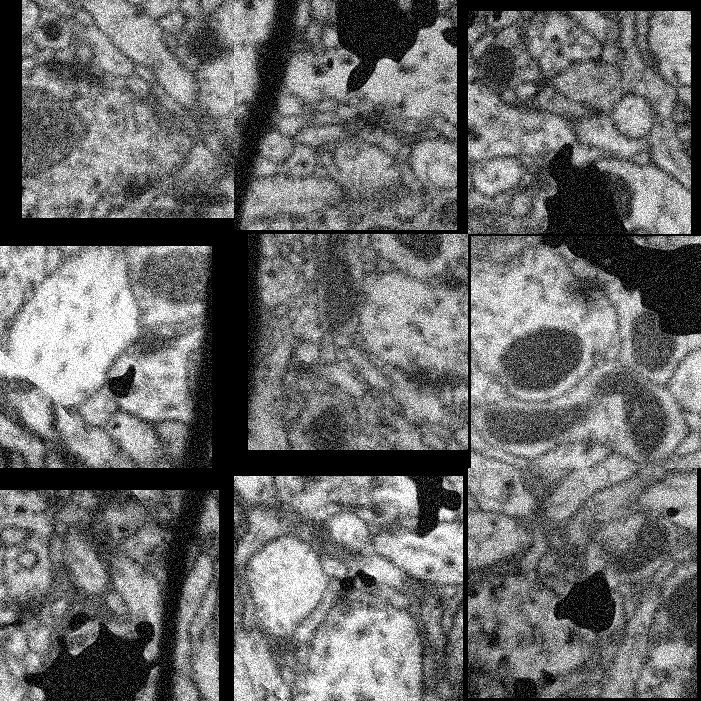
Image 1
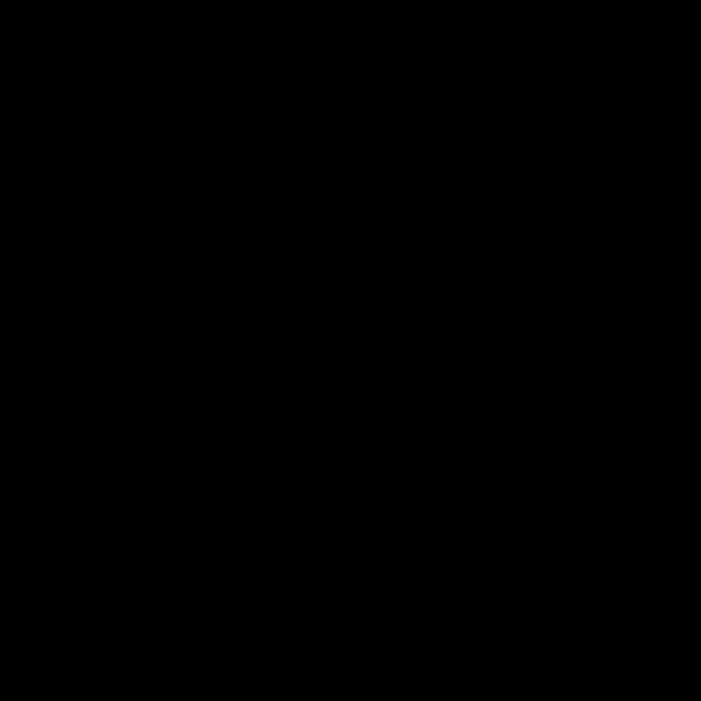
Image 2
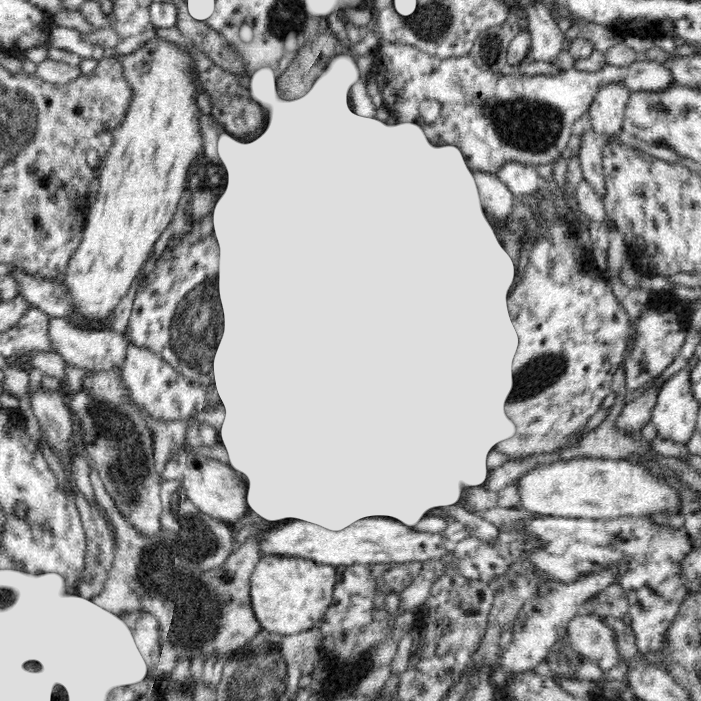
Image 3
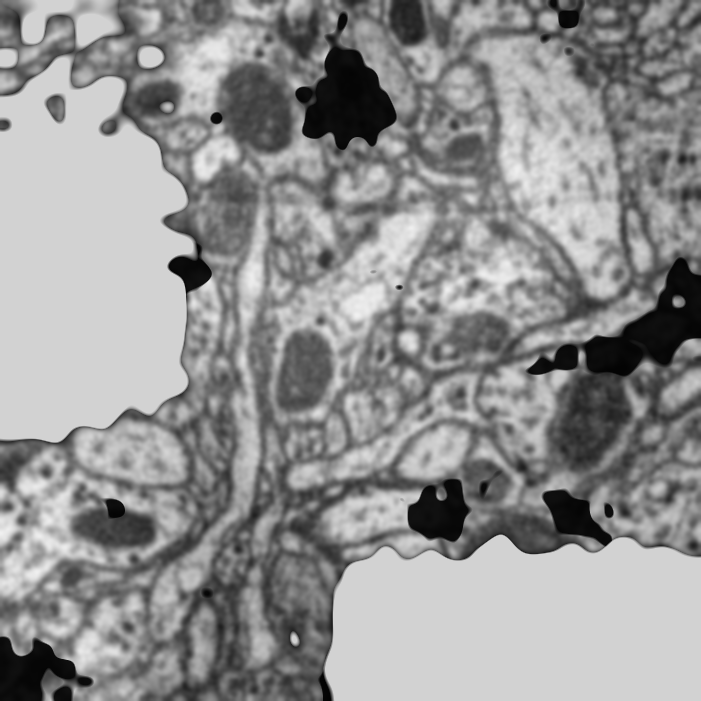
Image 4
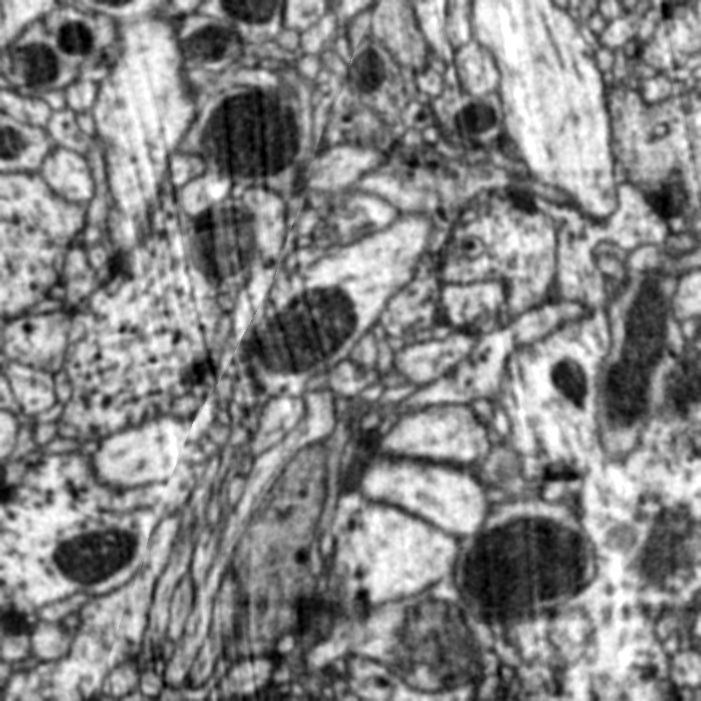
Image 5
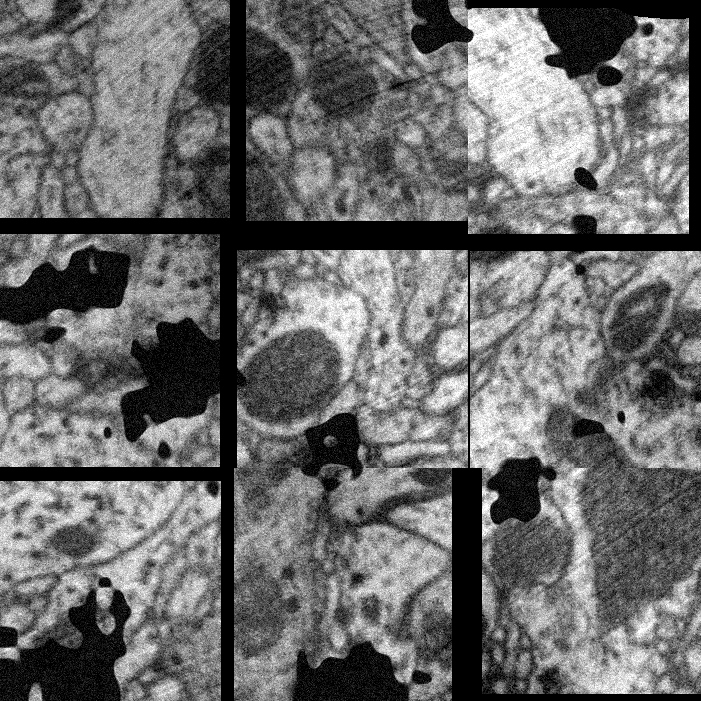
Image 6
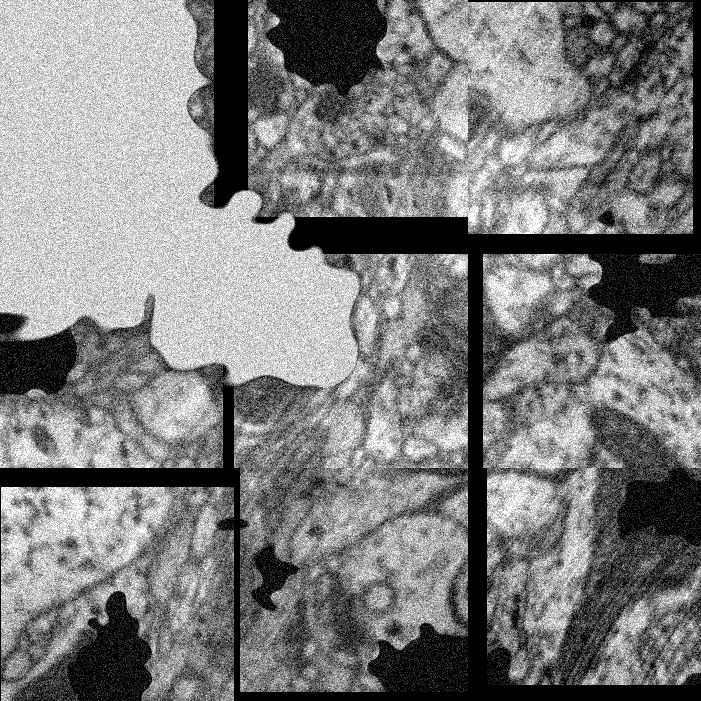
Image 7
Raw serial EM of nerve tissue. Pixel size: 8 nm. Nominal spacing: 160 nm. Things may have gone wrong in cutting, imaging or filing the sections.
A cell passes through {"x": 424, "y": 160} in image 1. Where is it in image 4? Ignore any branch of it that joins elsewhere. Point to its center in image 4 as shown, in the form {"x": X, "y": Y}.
{"x": 215, "y": 153}

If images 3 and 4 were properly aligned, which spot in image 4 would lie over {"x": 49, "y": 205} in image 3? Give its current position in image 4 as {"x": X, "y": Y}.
{"x": 675, "y": 205}

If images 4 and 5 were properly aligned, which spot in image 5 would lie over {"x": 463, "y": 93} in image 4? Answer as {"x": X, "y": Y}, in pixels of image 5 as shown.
{"x": 485, "y": 64}

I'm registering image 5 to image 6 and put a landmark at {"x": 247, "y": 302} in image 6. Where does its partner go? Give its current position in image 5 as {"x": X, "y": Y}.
{"x": 229, "y": 308}

